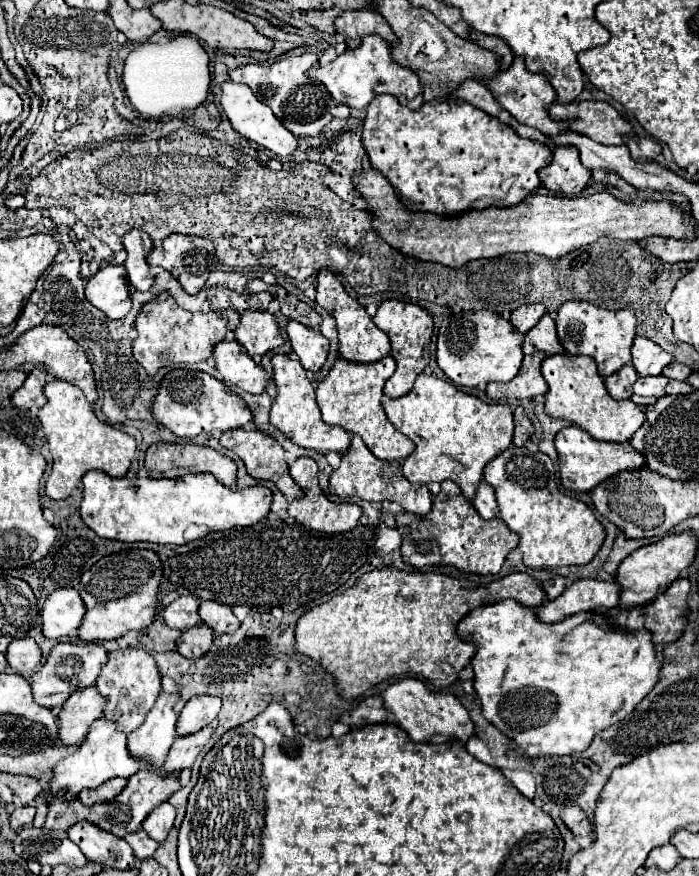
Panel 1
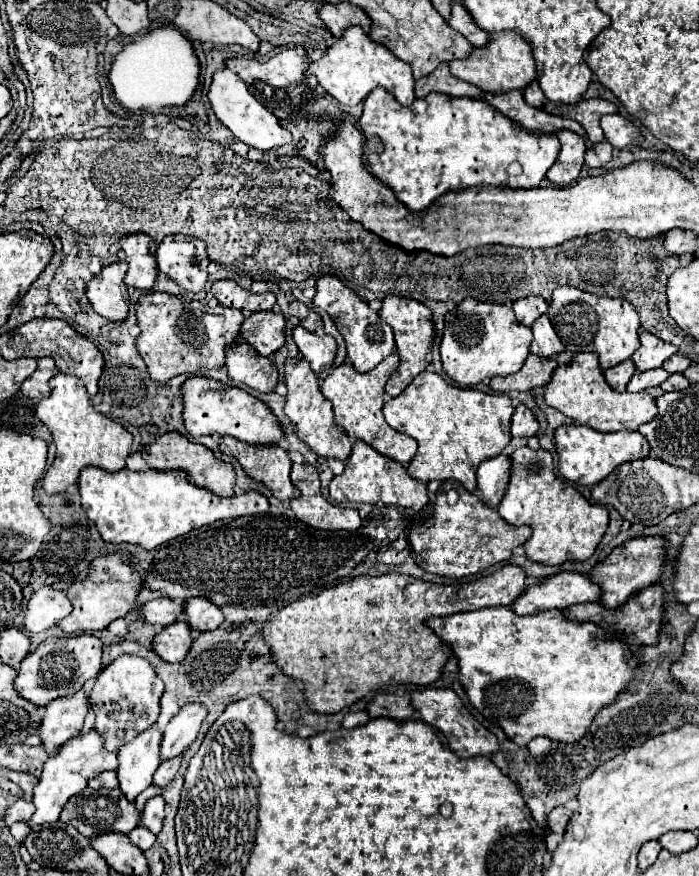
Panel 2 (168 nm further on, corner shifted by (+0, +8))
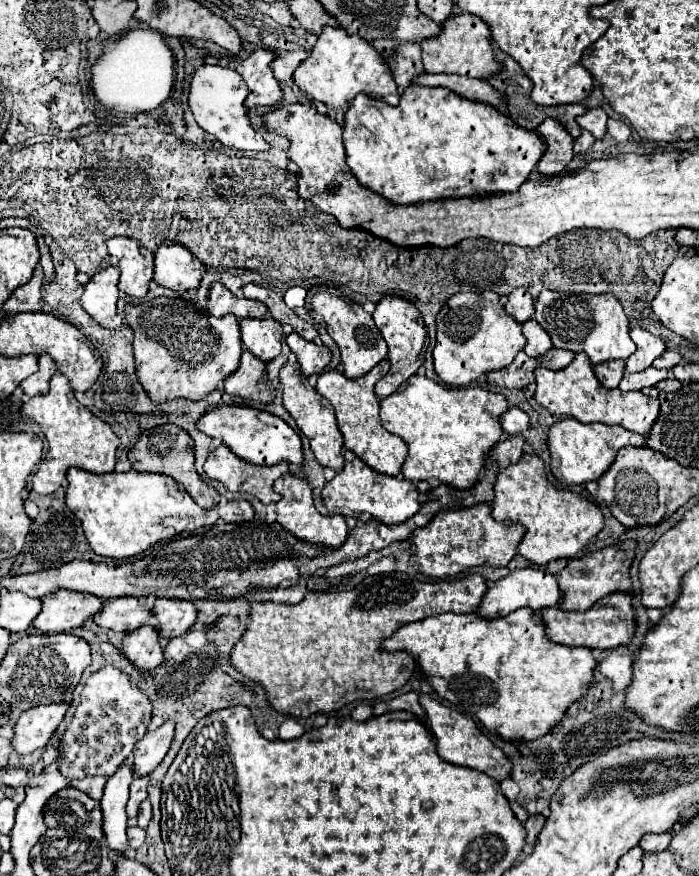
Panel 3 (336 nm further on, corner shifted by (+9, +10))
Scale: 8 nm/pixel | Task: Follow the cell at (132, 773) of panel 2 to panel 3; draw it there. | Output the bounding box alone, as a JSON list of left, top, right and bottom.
[100,764,132,856]

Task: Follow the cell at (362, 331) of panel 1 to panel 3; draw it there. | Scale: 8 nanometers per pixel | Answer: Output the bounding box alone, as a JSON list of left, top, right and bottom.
[306,286,388,378]

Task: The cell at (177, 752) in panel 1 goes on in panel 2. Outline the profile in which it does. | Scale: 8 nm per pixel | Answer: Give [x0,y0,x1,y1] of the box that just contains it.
[153,754,183,788]

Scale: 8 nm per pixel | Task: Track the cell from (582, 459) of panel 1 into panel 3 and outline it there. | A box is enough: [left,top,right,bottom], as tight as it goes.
[548,418,646,484]

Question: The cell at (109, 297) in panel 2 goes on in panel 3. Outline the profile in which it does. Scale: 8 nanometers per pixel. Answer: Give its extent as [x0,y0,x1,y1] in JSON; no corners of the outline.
[82,266,122,330]

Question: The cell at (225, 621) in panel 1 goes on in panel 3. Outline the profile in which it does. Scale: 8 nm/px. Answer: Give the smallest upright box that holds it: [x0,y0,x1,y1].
[152,598,196,640]

